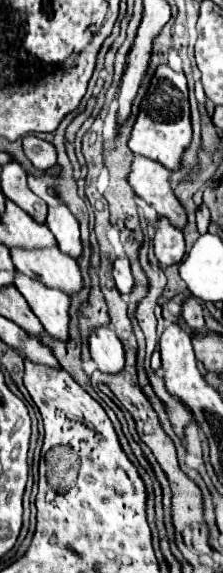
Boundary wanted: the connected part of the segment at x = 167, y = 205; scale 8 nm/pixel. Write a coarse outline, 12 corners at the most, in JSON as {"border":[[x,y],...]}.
{"border":[[135,155],[129,183],[177,229],[187,225],[169,171]]}

